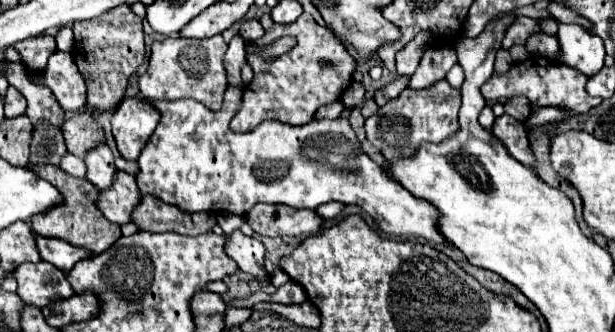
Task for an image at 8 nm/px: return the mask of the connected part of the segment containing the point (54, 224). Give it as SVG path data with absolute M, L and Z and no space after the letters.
M27 164L27 168L31 172L35 172L37 176L41 176L43 180L51 182L61 194L61 204L59 206L51 208L51 212L45 212L45 214L39 214L39 216L31 218L31 226L33 226L33 232L37 236L59 238L59 240L65 240L73 246L89 248L95 254L105 252L121 236L119 226L111 224L109 220L103 218L103 214L99 210L95 210L97 188L89 180L67 176L67 174L63 174L63 170L59 166L51 166L51 164Z

